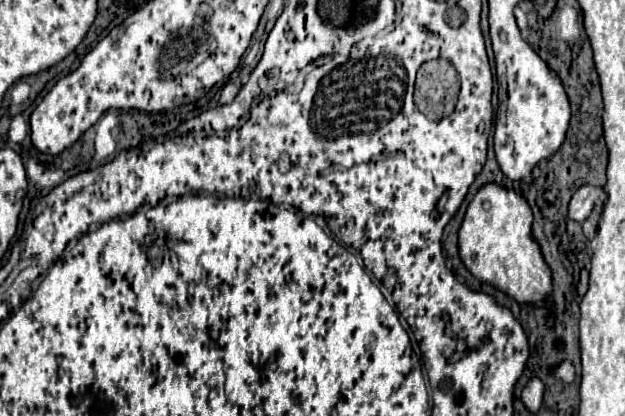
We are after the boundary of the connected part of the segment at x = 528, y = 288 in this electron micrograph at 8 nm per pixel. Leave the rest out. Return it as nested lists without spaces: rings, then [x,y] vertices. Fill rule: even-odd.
[[[485,183],[473,201],[469,203],[461,229],[459,229],[459,255],[465,267],[481,281],[487,281],[501,291],[507,291],[509,297],[517,299],[519,303],[533,303],[543,305],[551,293],[551,271],[539,251],[539,245],[531,239],[531,207],[527,199],[517,189],[507,189],[499,183]]]

